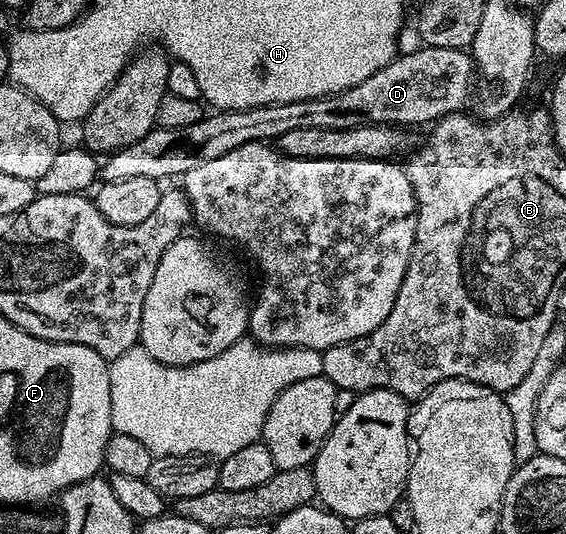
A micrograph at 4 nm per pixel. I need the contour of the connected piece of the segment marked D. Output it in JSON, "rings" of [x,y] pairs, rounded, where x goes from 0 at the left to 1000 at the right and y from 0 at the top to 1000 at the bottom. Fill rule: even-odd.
{"rings":[[[742,86],[737,97],[721,97],[701,103],[687,120],[675,124],[675,131],[668,131],[661,139],[654,139],[654,146],[647,146],[647,154],[633,154],[633,161],[618,161],[602,172],[587,172],[581,180],[565,180],[562,184],[541,184],[527,191],[498,191],[496,195],[465,195],[454,202],[412,202],[408,206],[382,206],[373,213],[362,213],[350,228],[343,228],[343,236],[322,236],[320,240],[286,240],[276,236],[269,245],[261,247],[247,264],[223,272],[219,277],[210,277],[200,283],[177,309],[175,335],[182,343],[208,341],[216,333],[272,333],[274,337],[290,341],[295,339],[295,330],[311,330],[322,333],[336,318],[343,318],[343,311],[357,311],[357,303],[378,303],[378,296],[392,296],[392,288],[406,288],[406,281],[420,281],[420,273],[435,273],[436,270],[456,270],[461,266],[488,266],[493,264],[498,251],[509,249],[511,243],[553,242],[553,243],[611,243],[613,240],[631,240],[634,232],[689,232],[694,236],[723,236],[721,232],[751,232],[761,234],[772,225],[779,225],[783,217],[792,217],[799,210],[811,210],[822,199],[820,185],[827,180],[827,155],[837,144],[837,122],[832,103],[816,90],[758,90]]]}

